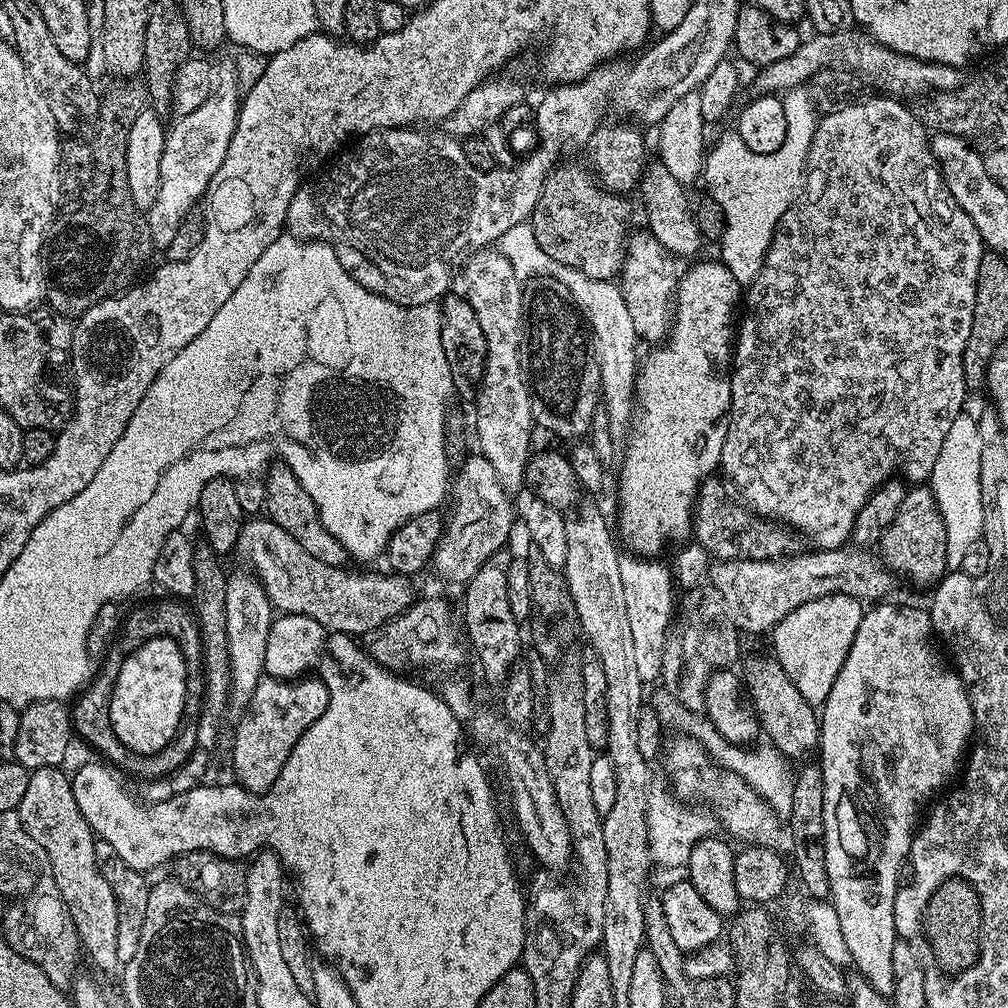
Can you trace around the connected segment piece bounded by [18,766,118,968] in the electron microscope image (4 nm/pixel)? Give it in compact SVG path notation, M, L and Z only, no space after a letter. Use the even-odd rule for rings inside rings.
M59 766L29 771L18 815L26 834L46 850L54 882L58 882L58 894L62 894L62 902L66 902L87 959L89 956L94 963L108 968L116 960L118 902L114 902L114 890L110 890L110 882L106 882L96 861L98 837L86 818L82 818L82 810L78 810L78 802L74 802L69 773L64 770Z

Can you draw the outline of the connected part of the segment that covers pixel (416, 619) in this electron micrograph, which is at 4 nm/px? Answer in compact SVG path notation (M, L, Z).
M417 599L403 615L386 621L380 628L366 636L367 651L373 660L396 674L403 668L441 668L448 672L451 668L460 668L466 656L466 640L461 625L452 617L452 608L444 600Z

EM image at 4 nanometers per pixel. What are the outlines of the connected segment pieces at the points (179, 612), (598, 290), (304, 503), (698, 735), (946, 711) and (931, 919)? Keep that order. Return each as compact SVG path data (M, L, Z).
M165 598L166 600L152 600L141 608L136 608L132 613L125 615L122 627L118 633L119 651L127 654L138 646L142 646L150 638L165 636L178 644L178 650L182 650L182 658L186 658L186 696L192 696L196 690L196 709L203 713L205 711L205 689L204 689L204 658L203 640L200 637L200 628L193 609L187 603L176 598Z
M528 222L510 226L510 230L506 230L506 234L502 234L499 238L498 251L510 262L516 275L521 278L552 276L556 280L563 280L566 290L570 290L576 311L590 329L590 344L595 351L600 371L603 403L612 410L617 408L618 411L624 412L628 408L629 411L634 404L634 387L638 375L634 367L637 363L638 337L634 330L634 322L630 318L630 310L626 310L626 302L619 287L613 281L586 278L586 274L554 262L554 258L550 258L550 254L546 254L546 250L538 246L538 238L534 238L534 230Z
M272 466L267 469L264 480L267 519L282 526L283 530L286 530L314 558L326 562L327 566L344 568L349 563L349 554L342 546L342 542L338 542L338 538L334 538L334 534L326 530L314 498L306 494L298 478L294 478L294 474L287 466L276 467Z
M661 691L659 695L660 701L655 701L654 707L665 725L671 726L673 724L674 727L680 728L676 730L697 740L720 767L744 779L776 811L777 816L788 817L792 801L793 777L790 772L788 776L787 766L789 767L789 765L786 763L785 757L771 746L763 746L764 748L760 748L761 746L744 747L726 742L726 738L722 738L722 734L718 734L718 730L714 730L714 726L709 724L707 719L701 718L697 713L687 712L669 692Z
M880 602L865 611L862 622L858 626L858 634L854 634L854 642L850 644L850 654L846 654L846 662L842 662L842 670L838 670L838 678L834 678L834 686L830 686L830 694L823 700L822 711L818 716L820 722L818 765L826 786L824 845L826 846L826 874L830 874L832 891L830 903L834 906L834 910L838 910L842 935L846 938L846 950L850 950L855 971L864 976L866 982L870 982L870 986L874 986L874 990L878 990L878 994L885 998L891 997L894 990L894 946L898 939L894 926L894 898L896 889L901 883L900 867L903 864L905 867L906 854L911 853L912 838L916 835L916 829L921 823L922 813L957 779L962 761L969 751L970 741L974 736L972 703L968 697L968 687L964 685L964 680L955 667L949 666L946 660L944 665L943 658L936 653L936 648L932 645L934 633L931 615L925 609L923 612L920 608L903 608L900 604L892 603Z
M959 879L947 880L930 898L924 912L926 940L932 943L935 963L945 973L965 972L980 957L980 905L971 884Z

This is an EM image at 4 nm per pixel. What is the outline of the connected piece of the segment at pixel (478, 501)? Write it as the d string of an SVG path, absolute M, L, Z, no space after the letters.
M473 454L461 466L460 473L457 476L455 473L450 484L450 504L451 500L452 509L446 512L444 529L432 555L430 568L442 579L453 580L457 586L463 586L470 578L474 578L474 574L478 574L478 569L482 567L482 562L486 562L486 558L490 558L495 552L505 547L504 543L512 532L512 520L514 524L514 500L502 486L502 482L498 482L498 474L494 471L494 466L490 466L490 462L486 462L486 458L479 454Z

